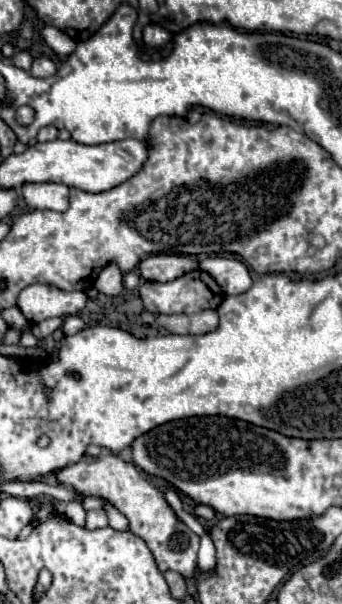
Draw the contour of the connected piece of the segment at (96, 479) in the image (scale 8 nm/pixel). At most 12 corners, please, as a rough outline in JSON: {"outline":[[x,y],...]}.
{"outline":[[104,453],[56,481],[112,503],[160,571],[196,573],[200,537],[132,463]]}

